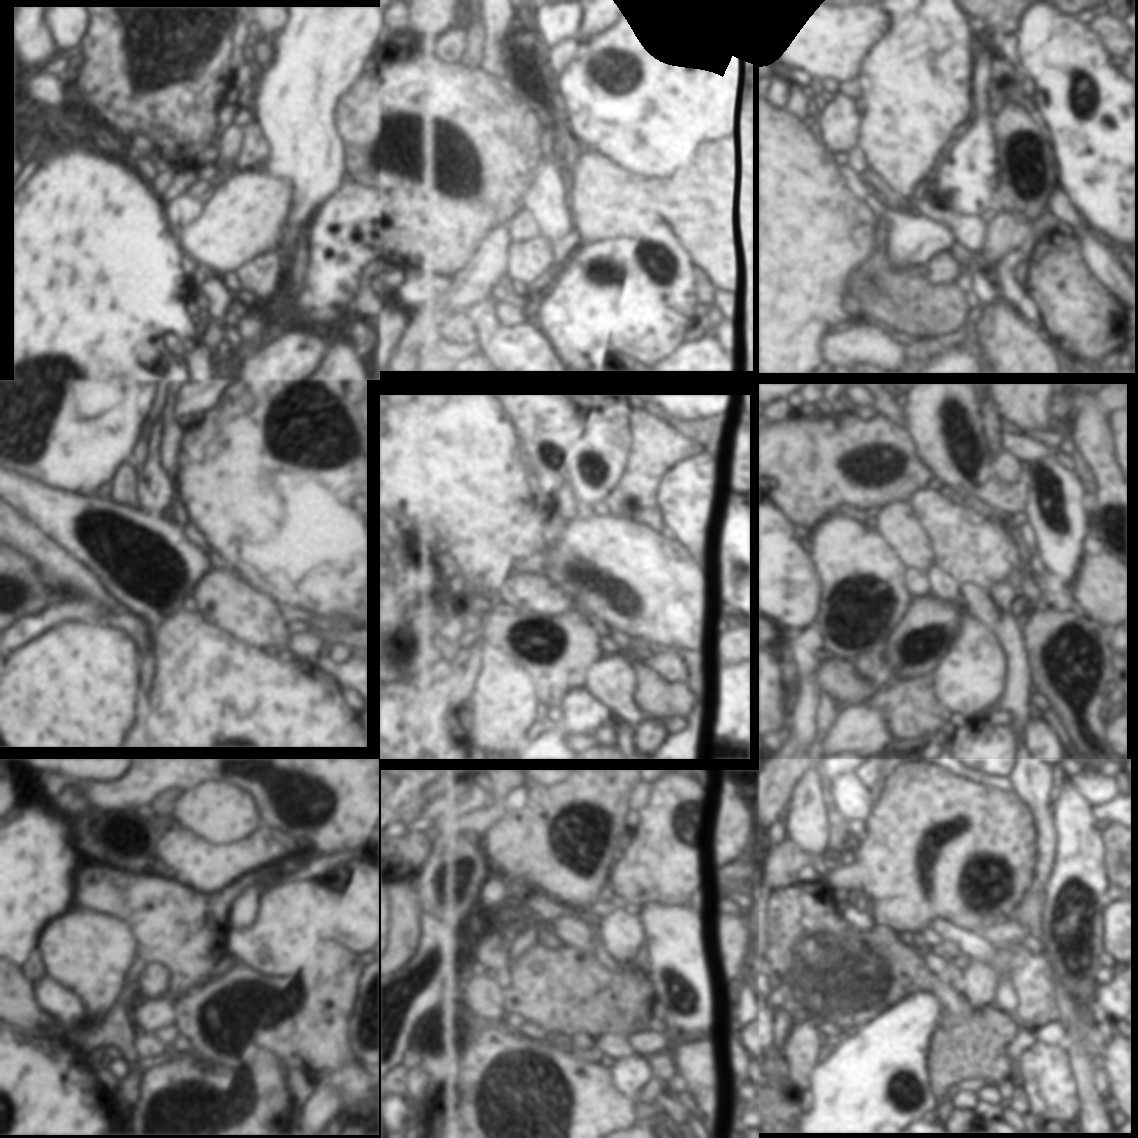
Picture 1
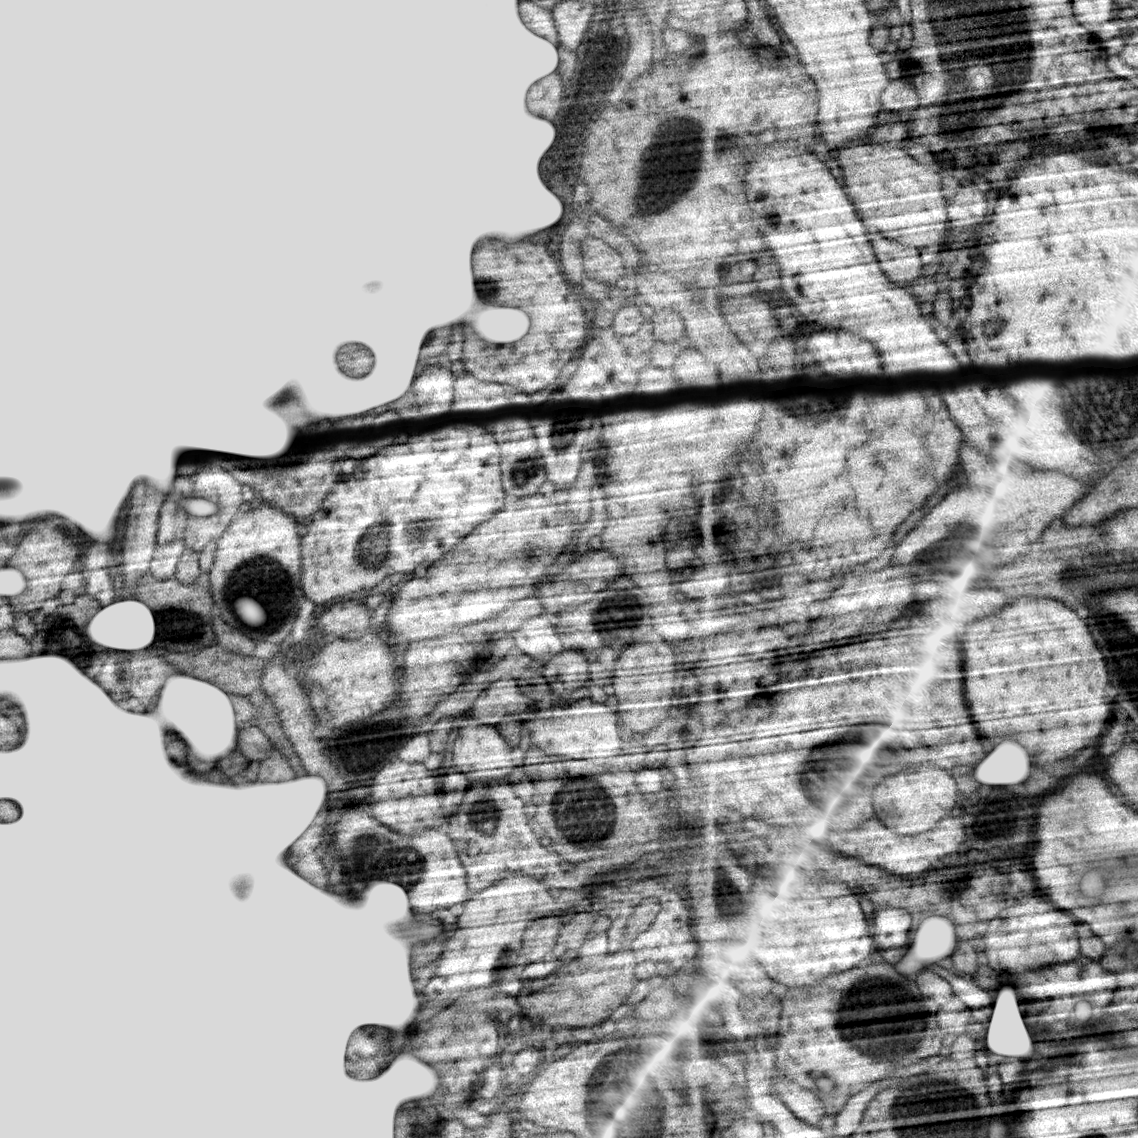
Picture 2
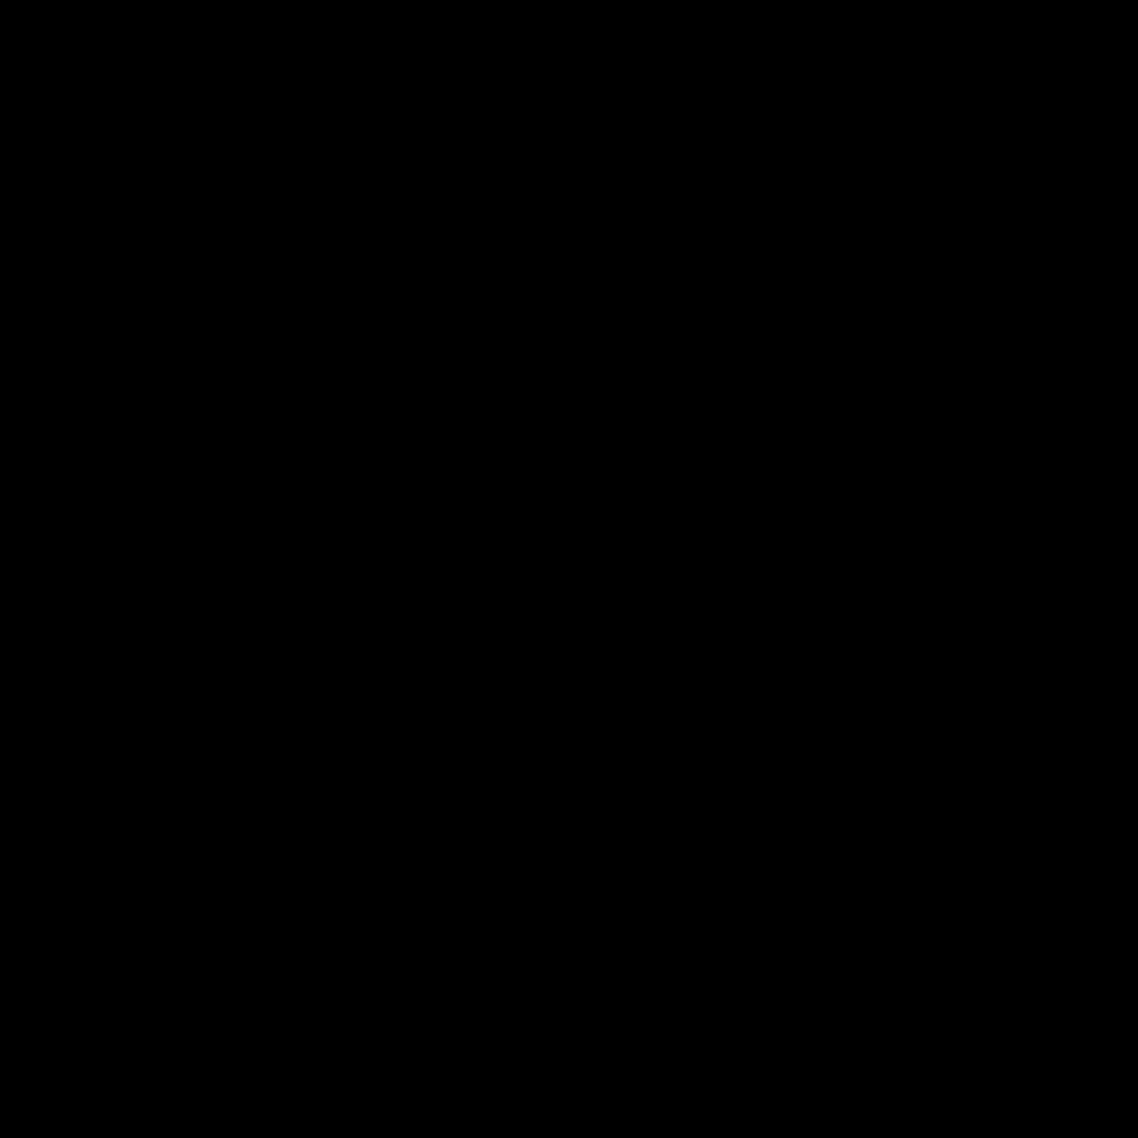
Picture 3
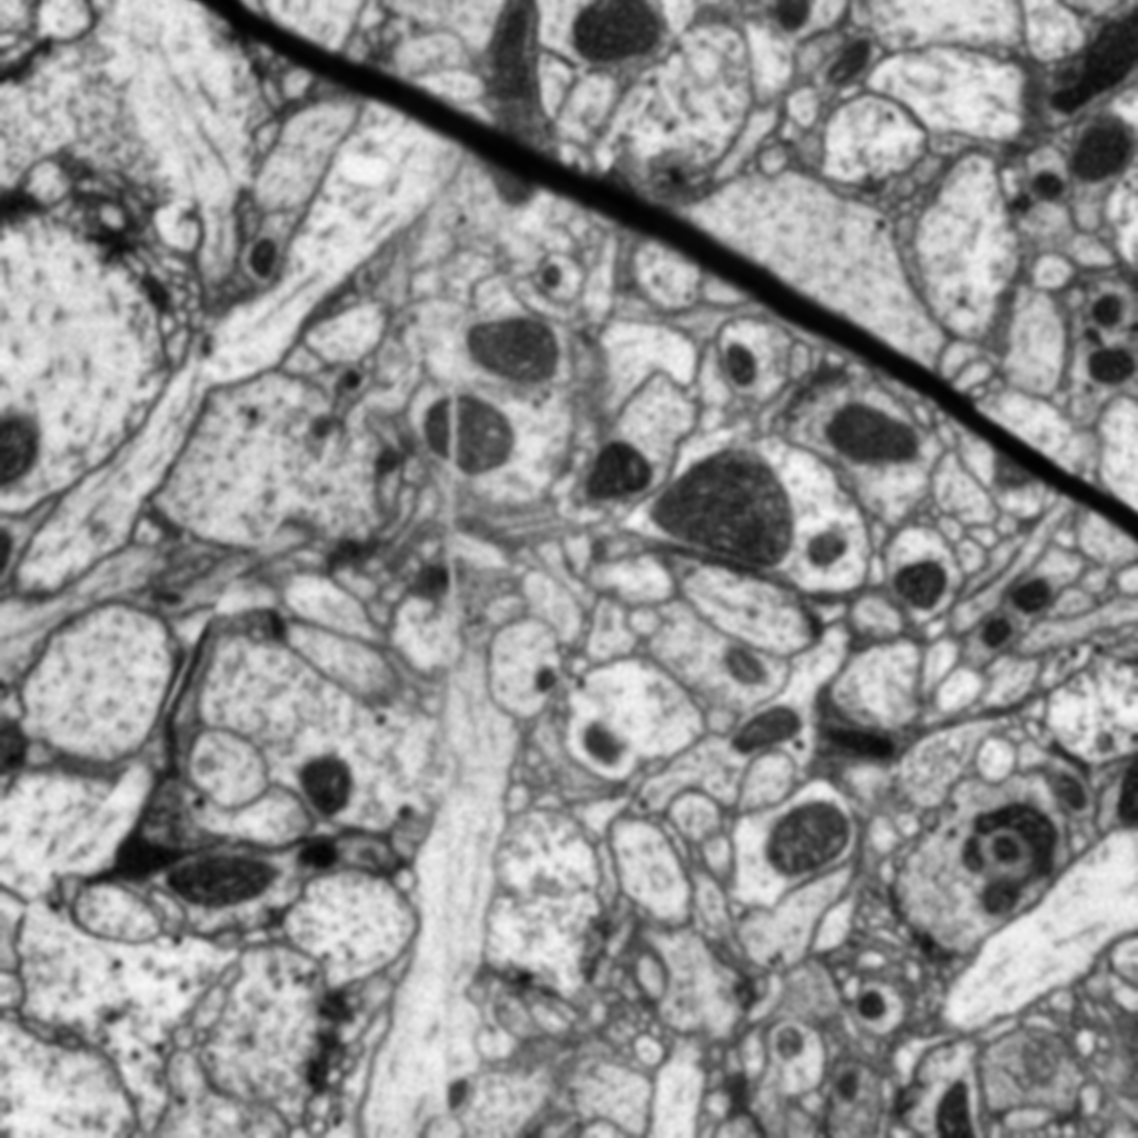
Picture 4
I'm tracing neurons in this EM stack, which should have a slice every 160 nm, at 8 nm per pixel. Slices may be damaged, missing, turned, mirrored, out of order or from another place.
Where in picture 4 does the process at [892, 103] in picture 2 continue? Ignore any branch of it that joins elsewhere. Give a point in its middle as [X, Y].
[295, 83]

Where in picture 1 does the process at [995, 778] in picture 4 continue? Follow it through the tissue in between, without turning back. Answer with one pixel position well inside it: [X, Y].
[981, 752]

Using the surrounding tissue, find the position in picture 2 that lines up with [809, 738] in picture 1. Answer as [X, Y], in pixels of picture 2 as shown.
[311, 729]

